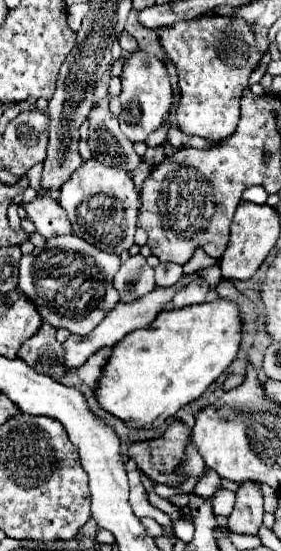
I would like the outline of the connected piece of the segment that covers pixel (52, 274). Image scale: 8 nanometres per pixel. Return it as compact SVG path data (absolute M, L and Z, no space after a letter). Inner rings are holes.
M78 235L48 239L44 247L20 259L18 289L30 297L42 321L52 327L68 329L76 335L88 335L120 301L114 289L114 275L120 269L120 259L100 251L98 247L82 241Z

